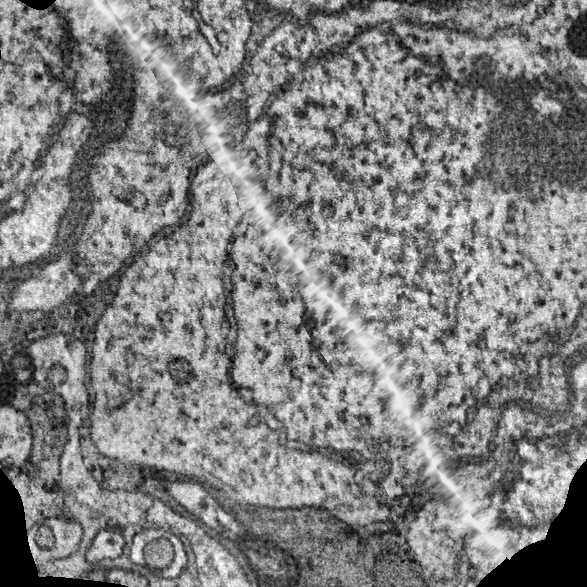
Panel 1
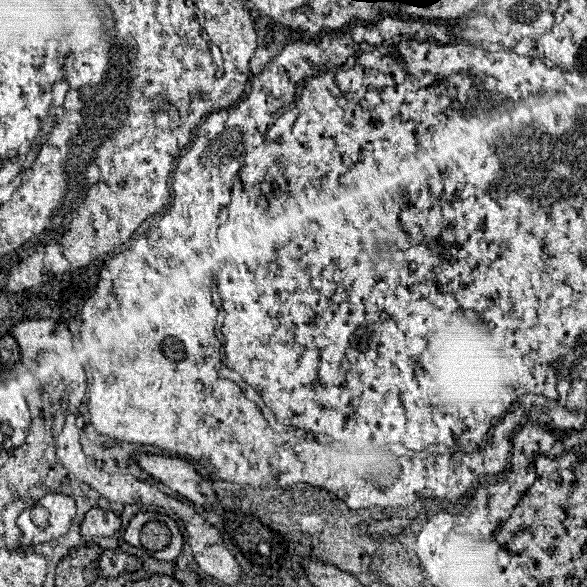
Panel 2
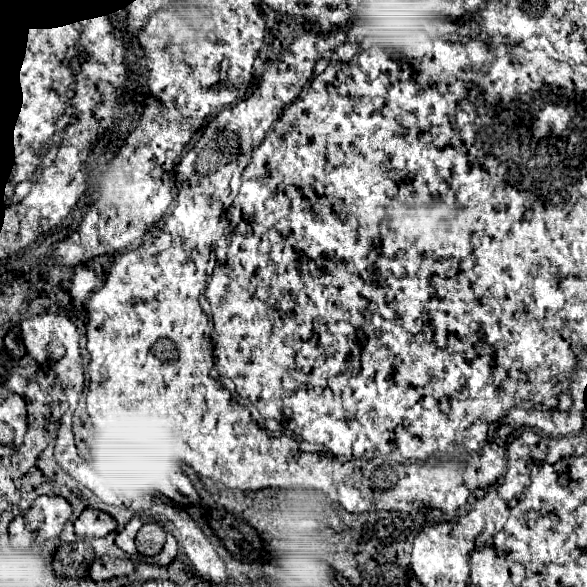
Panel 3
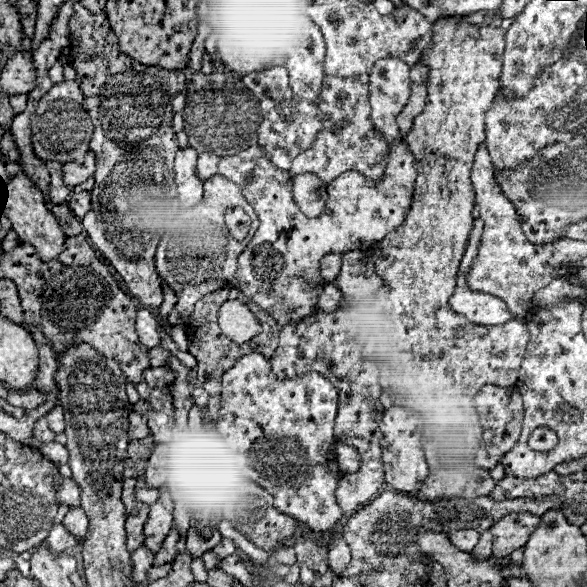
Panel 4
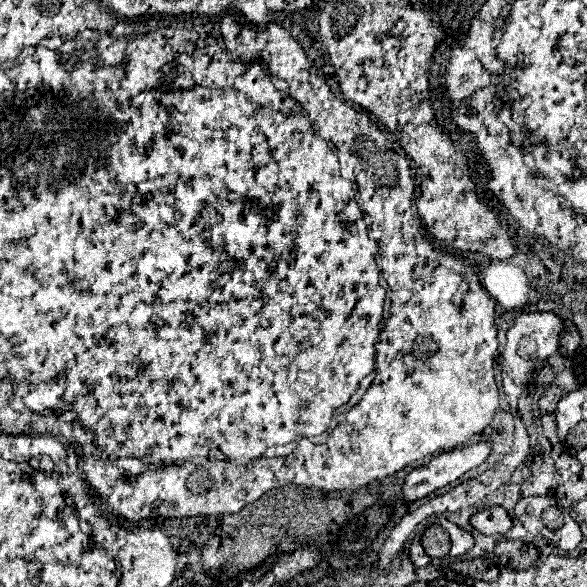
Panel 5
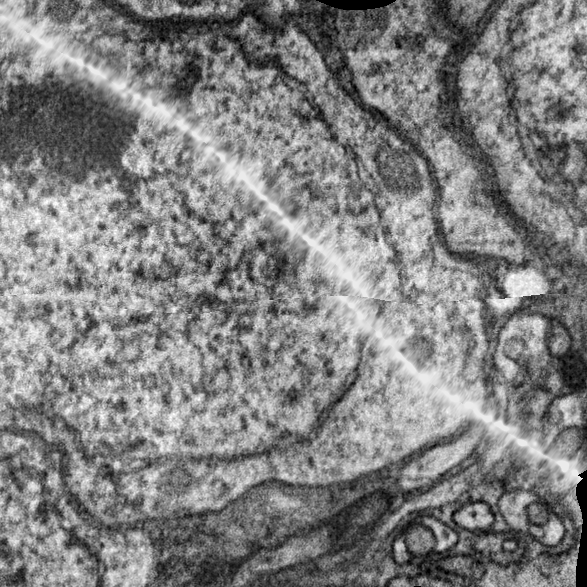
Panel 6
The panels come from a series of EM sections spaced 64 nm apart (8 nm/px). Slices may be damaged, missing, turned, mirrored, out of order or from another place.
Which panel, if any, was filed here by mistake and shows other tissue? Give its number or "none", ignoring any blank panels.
4

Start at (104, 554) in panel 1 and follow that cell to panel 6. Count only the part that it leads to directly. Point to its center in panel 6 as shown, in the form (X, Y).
(475, 517)

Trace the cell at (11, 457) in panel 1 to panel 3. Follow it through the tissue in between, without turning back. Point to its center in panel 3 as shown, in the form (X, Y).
(2, 406)

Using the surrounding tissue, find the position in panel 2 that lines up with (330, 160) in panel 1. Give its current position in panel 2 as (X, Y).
(336, 181)

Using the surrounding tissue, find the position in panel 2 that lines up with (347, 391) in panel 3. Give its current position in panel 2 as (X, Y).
(352, 388)

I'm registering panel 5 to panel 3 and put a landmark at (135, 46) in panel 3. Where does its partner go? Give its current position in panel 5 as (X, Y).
(451, 46)

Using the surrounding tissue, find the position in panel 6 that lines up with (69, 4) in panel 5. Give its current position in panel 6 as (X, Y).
(86, 8)

